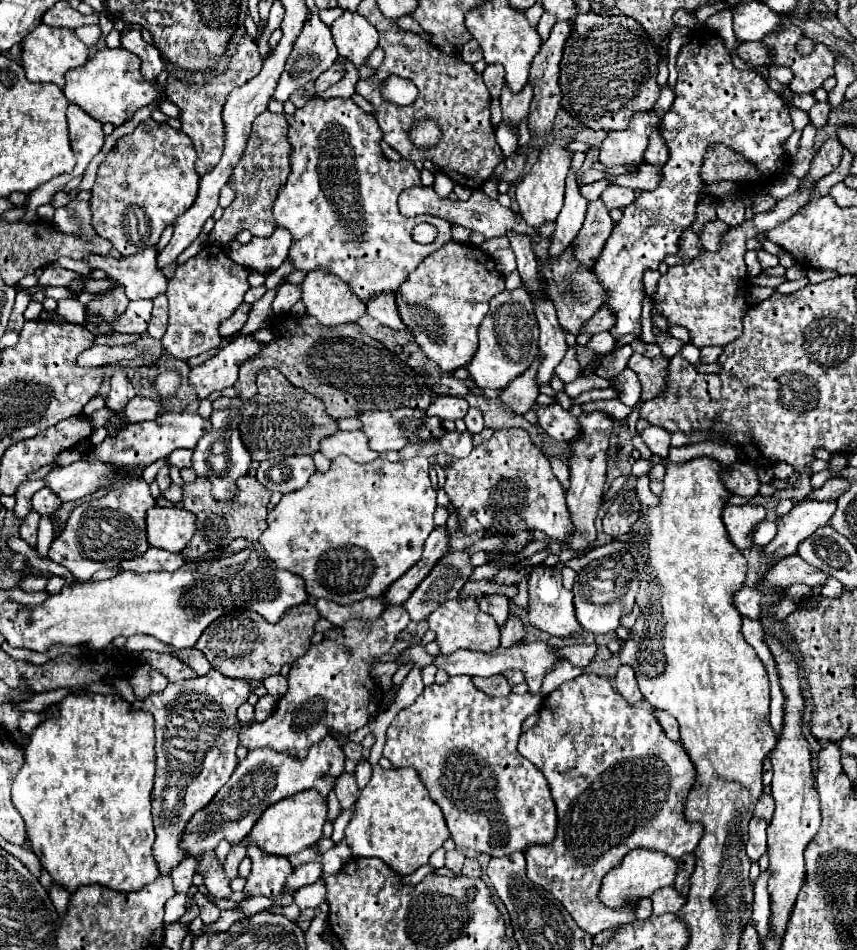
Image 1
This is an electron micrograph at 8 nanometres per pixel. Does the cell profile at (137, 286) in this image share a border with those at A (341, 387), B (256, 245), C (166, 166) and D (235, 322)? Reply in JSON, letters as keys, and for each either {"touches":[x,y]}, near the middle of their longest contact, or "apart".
{"A":"apart","B":"apart","C":{"touches":[139,252]},"D":"apart"}

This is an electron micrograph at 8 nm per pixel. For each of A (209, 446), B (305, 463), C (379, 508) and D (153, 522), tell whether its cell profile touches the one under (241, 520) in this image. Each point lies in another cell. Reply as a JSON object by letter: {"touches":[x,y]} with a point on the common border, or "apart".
{"A":{"touches":[211,487]},"B":{"touches":[262,485]},"C":{"touches":[265,528]},"D":{"touches":[194,526]}}

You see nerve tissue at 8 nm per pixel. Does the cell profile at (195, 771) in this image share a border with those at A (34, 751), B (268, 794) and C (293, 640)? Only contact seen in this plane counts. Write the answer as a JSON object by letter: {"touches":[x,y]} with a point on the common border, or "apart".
{"A":{"touches":[151,790]},"B":{"touches":[202,809]},"C":{"touches":[229,677]}}

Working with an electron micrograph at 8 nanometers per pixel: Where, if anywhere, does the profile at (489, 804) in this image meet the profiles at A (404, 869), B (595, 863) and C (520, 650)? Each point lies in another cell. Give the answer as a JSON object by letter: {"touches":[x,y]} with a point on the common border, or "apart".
{"A":{"touches":[429,795]},"B":{"touches":[549,791]},"C":{"touches":[461,674]}}

